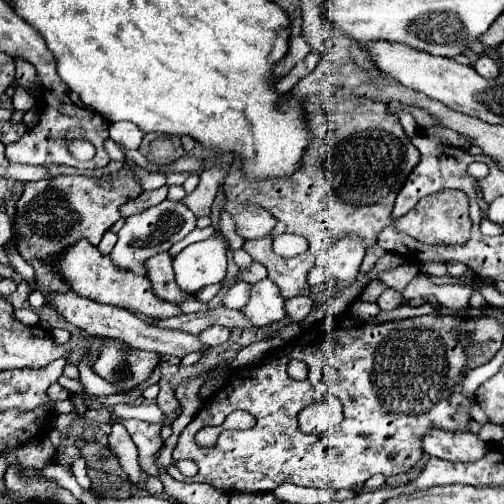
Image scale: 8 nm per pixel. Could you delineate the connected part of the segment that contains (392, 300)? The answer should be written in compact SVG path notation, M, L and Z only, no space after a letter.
M388 288L388 290L382 292L382 296L380 296L380 300L376 304L380 306L380 310L394 310L400 304L404 304L404 298L400 296L400 292L394 292L394 290Z

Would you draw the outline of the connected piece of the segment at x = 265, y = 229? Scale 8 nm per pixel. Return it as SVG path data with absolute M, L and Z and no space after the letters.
M230 204L230 206L234 208L226 208L226 210L229 210L235 222L236 232L246 240L266 236L276 224L276 219L263 208L256 208L256 206L241 208L239 204Z

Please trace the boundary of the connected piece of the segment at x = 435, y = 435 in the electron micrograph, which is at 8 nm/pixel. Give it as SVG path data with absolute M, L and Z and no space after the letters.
M432 430L430 434L426 434L422 446L428 456L450 460L450 462L476 462L490 448L472 432L454 434L444 430Z

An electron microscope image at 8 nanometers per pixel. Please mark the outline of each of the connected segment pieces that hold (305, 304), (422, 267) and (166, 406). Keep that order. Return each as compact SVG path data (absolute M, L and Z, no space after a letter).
M296 296L296 298L288 298L284 302L284 308L288 312L288 316L308 316L312 310L312 300L308 296Z
M426 262L419 264L419 270L422 273L427 273L434 276L446 276L448 275L446 264L439 262Z
M160 380L158 384L160 384L160 394L158 394L158 398L156 398L156 404L158 404L158 408L160 408L164 414L168 414L168 412L176 410L180 404L178 404L178 400L174 398L174 392L172 392L172 386L170 386L168 380Z

